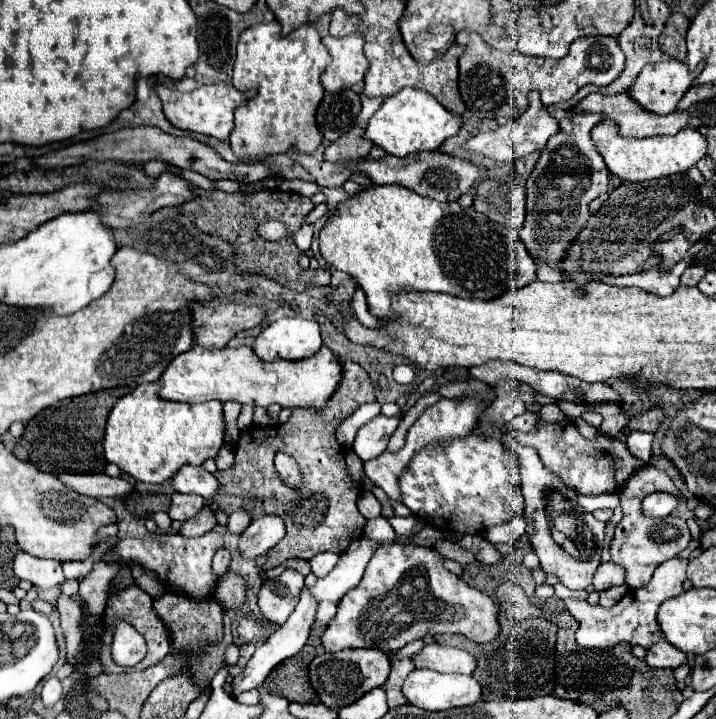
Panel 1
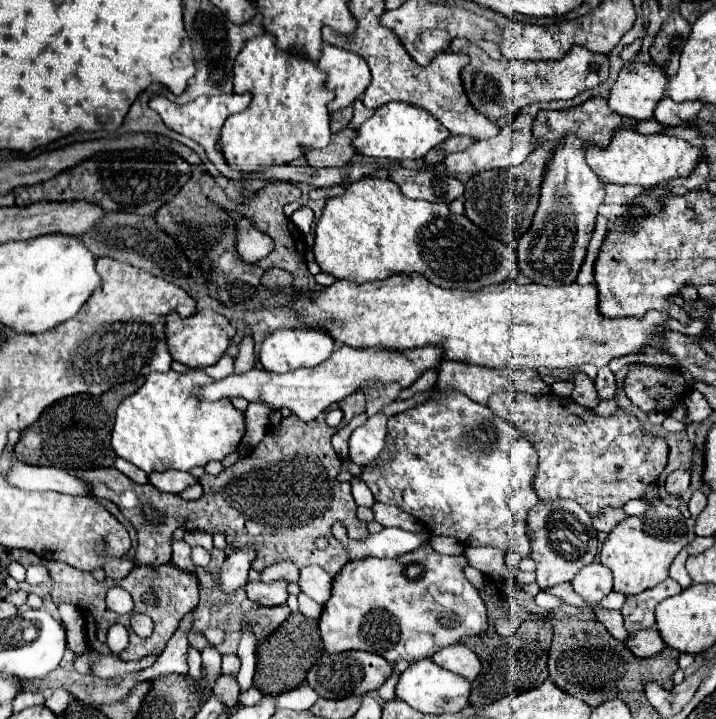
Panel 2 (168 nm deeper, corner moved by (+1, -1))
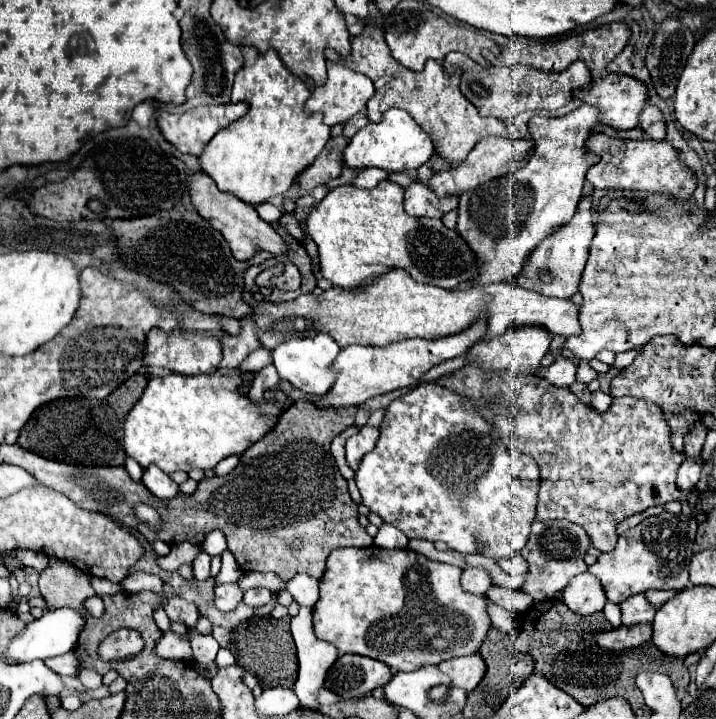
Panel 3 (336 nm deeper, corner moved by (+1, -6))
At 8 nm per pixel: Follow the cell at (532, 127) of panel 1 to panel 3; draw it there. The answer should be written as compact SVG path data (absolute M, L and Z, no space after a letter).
M488 137L488 139L482 139L482 141L470 151L470 155L468 155L456 169L436 173L436 175L428 181L428 187L432 187L432 191L434 191L438 197L462 195L464 191L476 189L480 183L486 183L486 181L496 179L496 177L500 177L500 175L512 173L512 171L516 171L518 167L524 167L524 163L526 163L524 157L516 157L516 155L508 157L508 139L506 139L506 137Z

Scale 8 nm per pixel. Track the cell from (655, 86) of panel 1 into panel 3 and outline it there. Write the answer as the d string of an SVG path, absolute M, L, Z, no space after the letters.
M608 73L600 79L594 79L590 85L576 89L574 97L582 99L586 105L592 105L600 111L600 123L602 125L610 125L612 129L618 131L626 131L626 129L634 129L638 125L638 115L642 111L642 107L648 101L648 89L642 81L628 77L628 75L620 75L620 73Z

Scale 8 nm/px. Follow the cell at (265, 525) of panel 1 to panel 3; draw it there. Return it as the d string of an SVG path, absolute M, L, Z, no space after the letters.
M236 583L216 587L214 605L216 605L218 611L232 611L240 601L242 601L242 591L240 591L240 587Z

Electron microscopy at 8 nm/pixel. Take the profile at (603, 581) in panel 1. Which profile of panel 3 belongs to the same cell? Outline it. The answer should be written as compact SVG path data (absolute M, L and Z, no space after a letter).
M586 571L572 577L568 587L564 587L562 603L578 615L589 616L604 609L606 595L600 581L596 581L596 577Z

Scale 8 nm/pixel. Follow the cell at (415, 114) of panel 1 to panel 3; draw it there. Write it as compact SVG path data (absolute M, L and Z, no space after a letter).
M390 109L384 113L382 123L368 123L360 129L344 149L344 165L350 169L380 167L386 171L416 171L434 153L434 141L430 135L402 109Z

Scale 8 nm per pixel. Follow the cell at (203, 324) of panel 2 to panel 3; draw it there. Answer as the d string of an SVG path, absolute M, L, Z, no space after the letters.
M152 329L146 339L144 365L148 367L164 367L172 373L198 375L198 373L208 373L216 369L220 359L222 359L222 347L220 347L220 341L214 337L204 337L204 335L186 333L186 331L164 333L162 329Z

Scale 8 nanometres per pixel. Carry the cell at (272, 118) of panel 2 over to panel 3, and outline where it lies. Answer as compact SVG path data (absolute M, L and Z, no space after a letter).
M274 49L266 51L264 55L258 55L254 65L242 67L236 73L234 89L232 89L232 103L244 101L250 105L250 109L244 117L230 123L226 129L220 129L214 135L212 143L204 147L202 155L198 157L202 171L206 171L216 181L220 191L234 193L236 197L244 199L250 205L258 205L268 201L270 197L282 195L294 183L300 171L314 163L316 155L324 149L326 141L330 139L330 127L322 123L322 115L304 113L304 103L308 97L310 97L308 87L302 83L300 77L296 77L284 67L284 63L280 61Z

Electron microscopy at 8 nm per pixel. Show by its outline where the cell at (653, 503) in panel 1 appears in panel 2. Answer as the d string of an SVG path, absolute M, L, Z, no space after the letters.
M674 470L668 474L664 482L664 490L668 496L682 496L690 486L690 472L688 470Z

